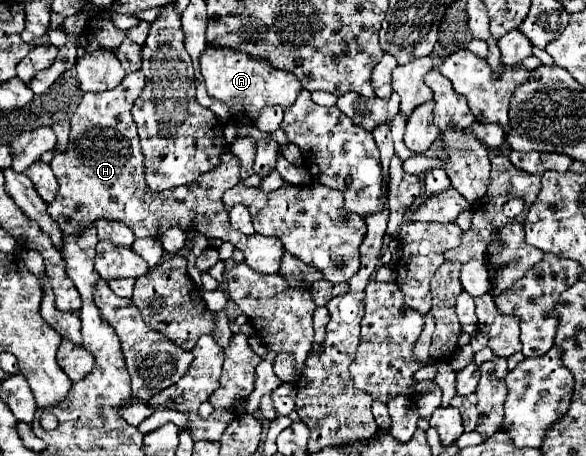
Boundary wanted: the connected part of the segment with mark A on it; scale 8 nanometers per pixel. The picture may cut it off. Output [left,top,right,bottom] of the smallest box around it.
[200,47,302,127]

